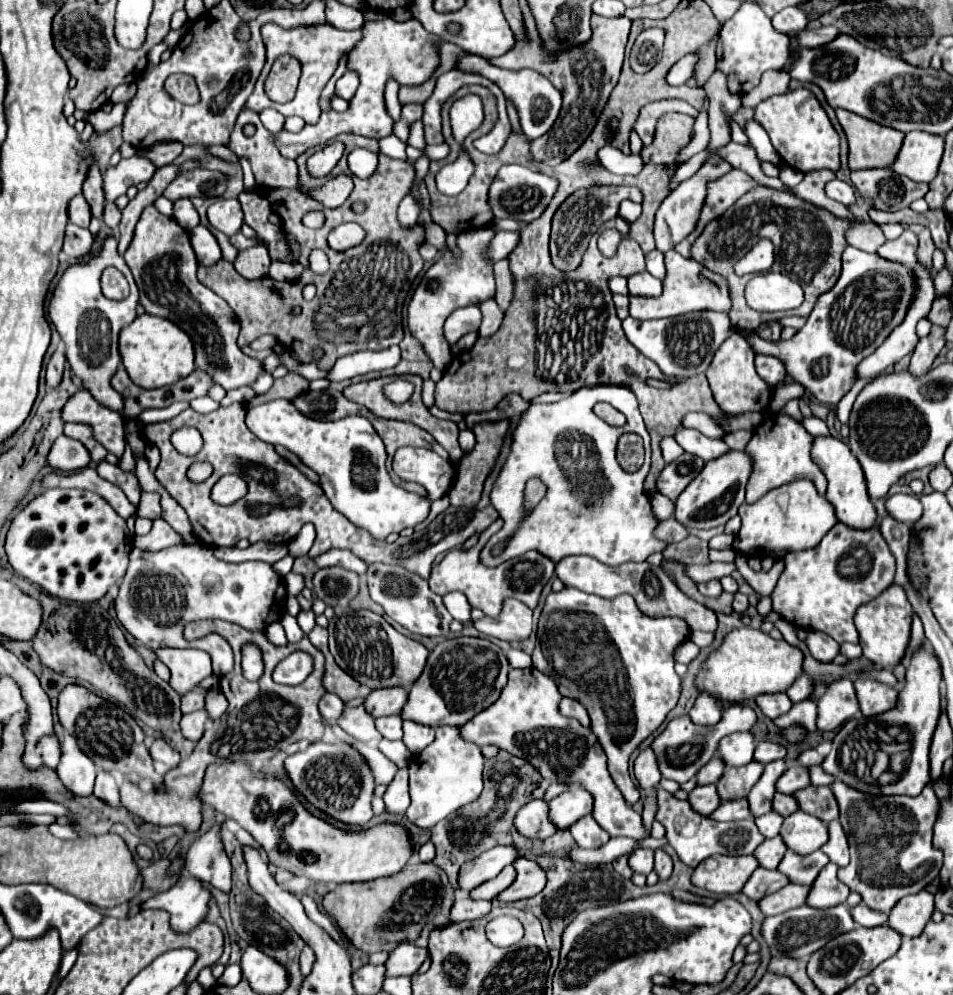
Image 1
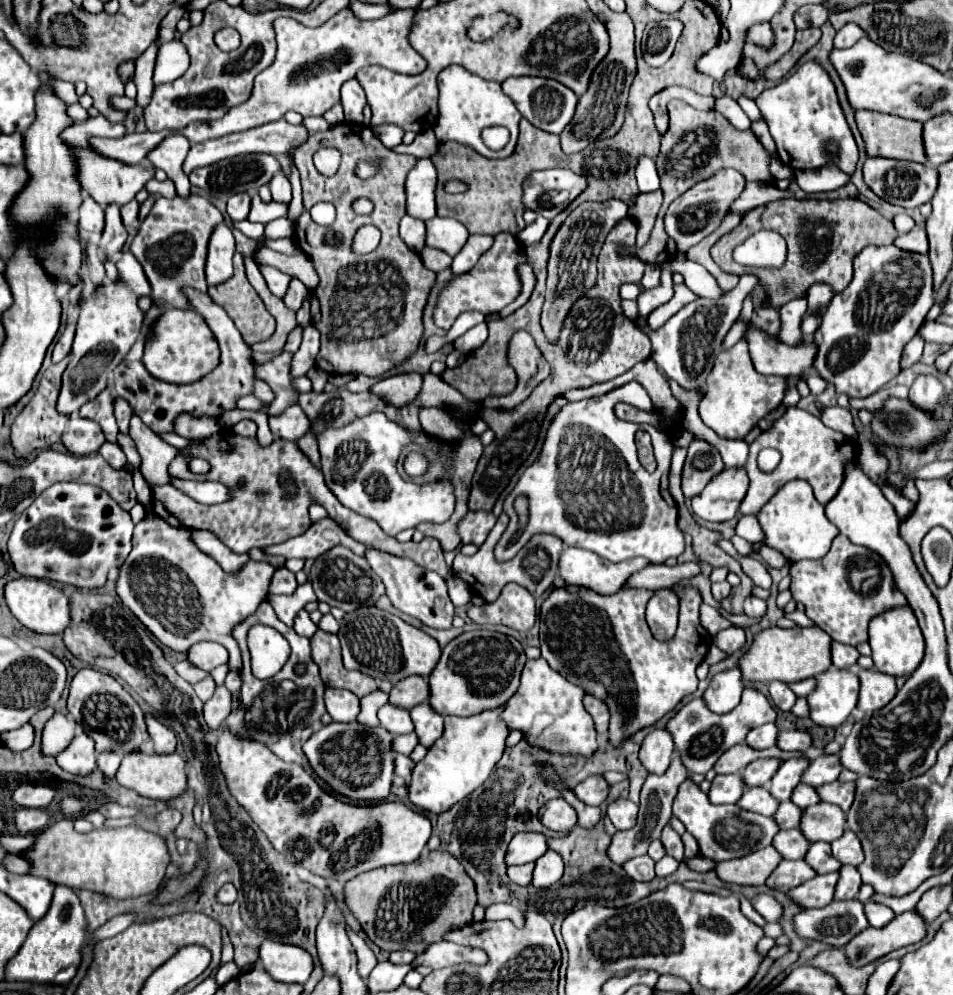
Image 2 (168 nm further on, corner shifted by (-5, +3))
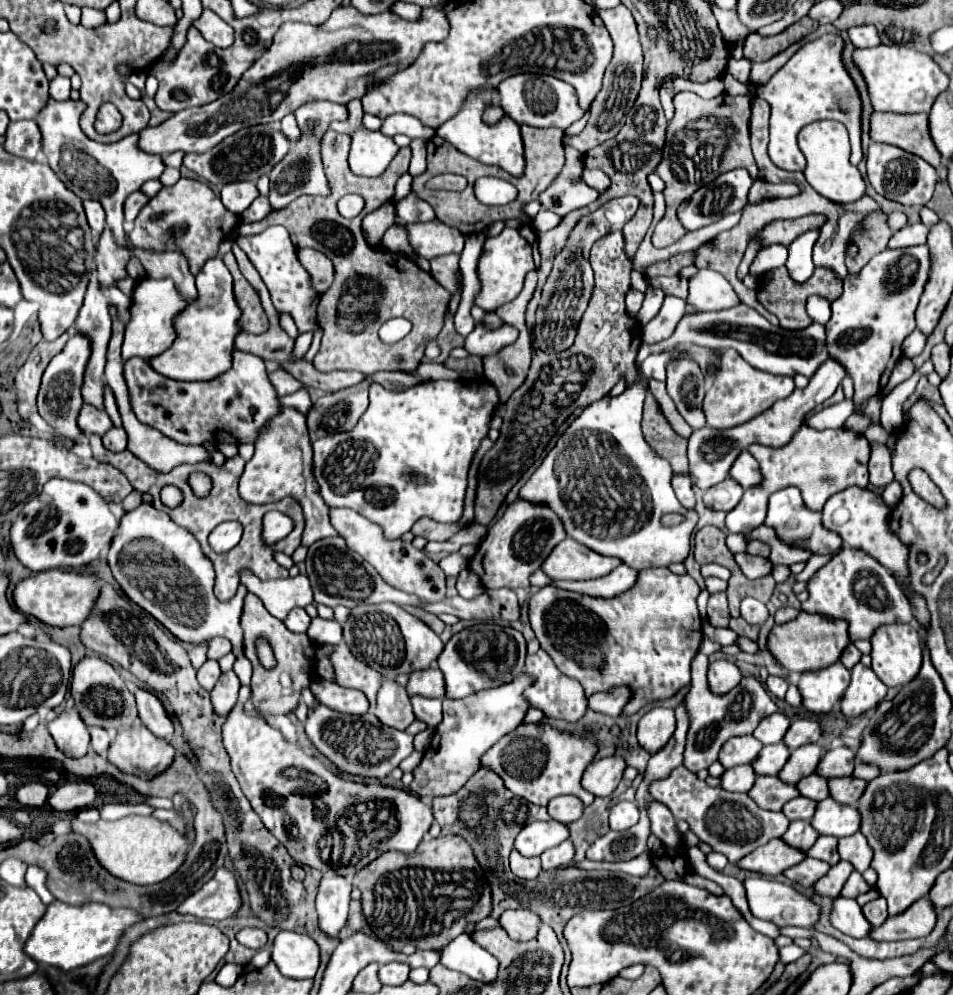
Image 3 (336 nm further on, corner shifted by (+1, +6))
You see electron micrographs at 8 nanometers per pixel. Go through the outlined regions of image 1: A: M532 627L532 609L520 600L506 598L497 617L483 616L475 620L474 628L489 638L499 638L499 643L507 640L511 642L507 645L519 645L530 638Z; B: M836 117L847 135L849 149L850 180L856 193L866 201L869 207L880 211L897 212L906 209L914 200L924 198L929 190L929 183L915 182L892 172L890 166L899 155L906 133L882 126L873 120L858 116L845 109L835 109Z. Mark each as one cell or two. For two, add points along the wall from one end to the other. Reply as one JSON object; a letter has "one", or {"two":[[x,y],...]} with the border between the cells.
{"A":"one","B":{"two":[[889,167],[868,167],[851,171]]}}

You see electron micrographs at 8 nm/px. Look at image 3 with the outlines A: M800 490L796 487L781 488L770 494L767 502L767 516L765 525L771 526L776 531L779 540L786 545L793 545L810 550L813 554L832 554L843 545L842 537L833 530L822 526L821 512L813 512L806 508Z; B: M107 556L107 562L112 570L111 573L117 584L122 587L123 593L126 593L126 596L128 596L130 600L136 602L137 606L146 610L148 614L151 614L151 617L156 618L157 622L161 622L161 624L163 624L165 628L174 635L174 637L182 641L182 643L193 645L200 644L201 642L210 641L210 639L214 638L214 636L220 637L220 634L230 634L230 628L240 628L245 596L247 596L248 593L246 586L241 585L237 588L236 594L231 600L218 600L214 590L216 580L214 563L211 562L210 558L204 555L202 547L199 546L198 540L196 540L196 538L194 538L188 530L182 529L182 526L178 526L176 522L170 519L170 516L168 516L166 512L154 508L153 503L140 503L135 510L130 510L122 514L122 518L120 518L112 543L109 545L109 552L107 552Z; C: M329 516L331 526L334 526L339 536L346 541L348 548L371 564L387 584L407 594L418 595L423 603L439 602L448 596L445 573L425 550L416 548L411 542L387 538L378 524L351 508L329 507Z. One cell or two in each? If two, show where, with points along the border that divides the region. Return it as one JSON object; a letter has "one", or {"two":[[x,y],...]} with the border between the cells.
{"A":"one","B":"one","C":"one"}

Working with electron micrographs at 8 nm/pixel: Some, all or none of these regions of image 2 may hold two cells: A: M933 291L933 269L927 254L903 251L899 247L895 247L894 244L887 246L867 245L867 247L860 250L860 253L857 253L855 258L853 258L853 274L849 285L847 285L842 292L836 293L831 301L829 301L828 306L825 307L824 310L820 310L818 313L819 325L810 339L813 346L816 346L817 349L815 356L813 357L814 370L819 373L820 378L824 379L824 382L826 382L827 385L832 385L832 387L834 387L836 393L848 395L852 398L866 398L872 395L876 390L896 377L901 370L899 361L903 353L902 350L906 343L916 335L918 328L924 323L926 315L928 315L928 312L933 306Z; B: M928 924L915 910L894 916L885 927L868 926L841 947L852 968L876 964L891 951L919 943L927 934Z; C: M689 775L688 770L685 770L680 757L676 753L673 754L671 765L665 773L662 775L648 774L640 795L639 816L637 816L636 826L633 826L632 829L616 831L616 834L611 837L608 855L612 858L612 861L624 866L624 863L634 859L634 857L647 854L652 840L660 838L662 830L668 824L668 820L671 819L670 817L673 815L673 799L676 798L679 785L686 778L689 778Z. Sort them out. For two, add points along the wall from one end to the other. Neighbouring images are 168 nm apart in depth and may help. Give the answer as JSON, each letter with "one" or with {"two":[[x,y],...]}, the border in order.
{"A":"one","B":"one","C":"one"}

